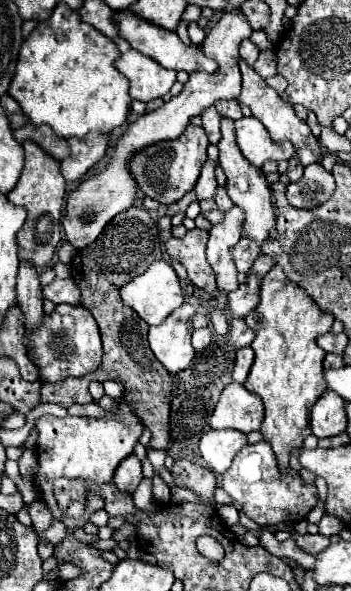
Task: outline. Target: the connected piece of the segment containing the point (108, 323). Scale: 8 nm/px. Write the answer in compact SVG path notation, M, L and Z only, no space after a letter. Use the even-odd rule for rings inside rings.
M131 206L129 210L117 214L93 244L75 254L71 262L71 278L81 290L81 306L85 306L99 324L103 338L103 362L99 370L87 376L67 378L59 384L43 384L41 402L61 404L63 408L69 408L75 402L87 404L91 402L87 394L87 386L91 380L121 380L125 386L125 400L135 408L137 416L153 434L149 448L169 450L169 410L173 376L155 358L147 344L149 326L141 318L137 318L135 312L127 308L119 296L119 288L125 286L133 276L143 274L155 258L161 258L161 238L157 224L145 210L137 206Z

